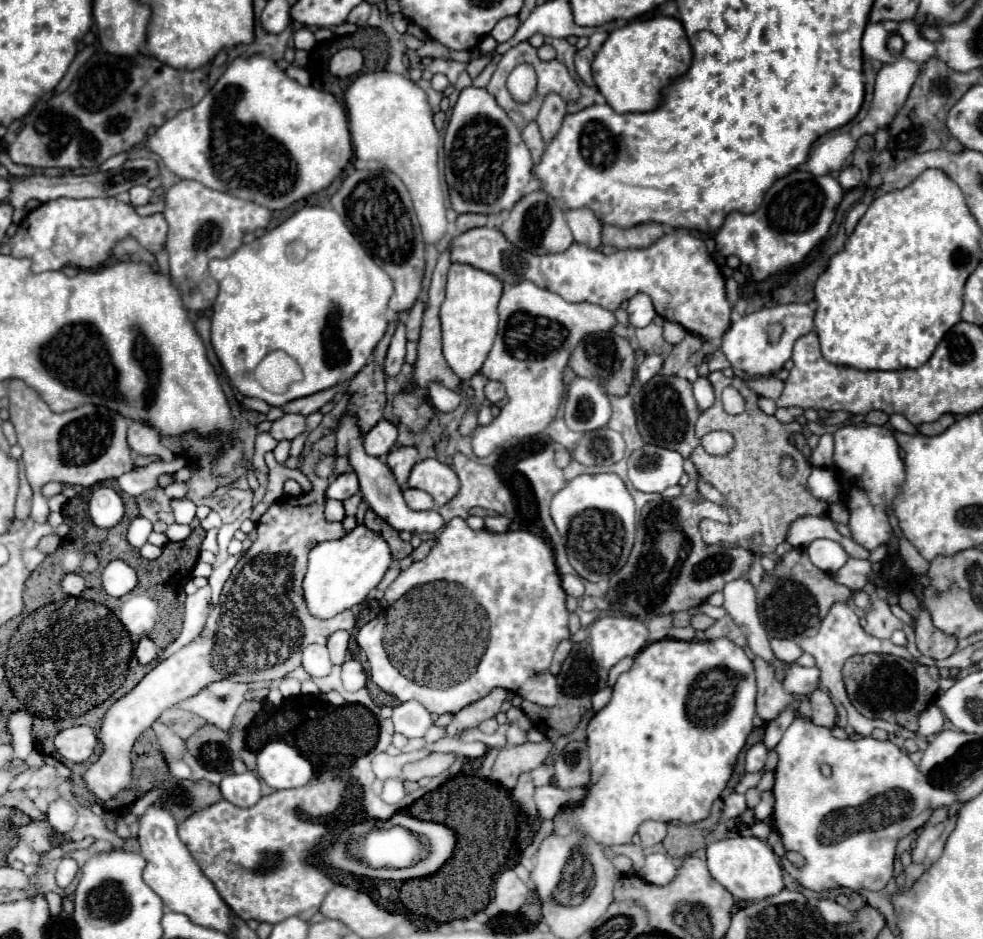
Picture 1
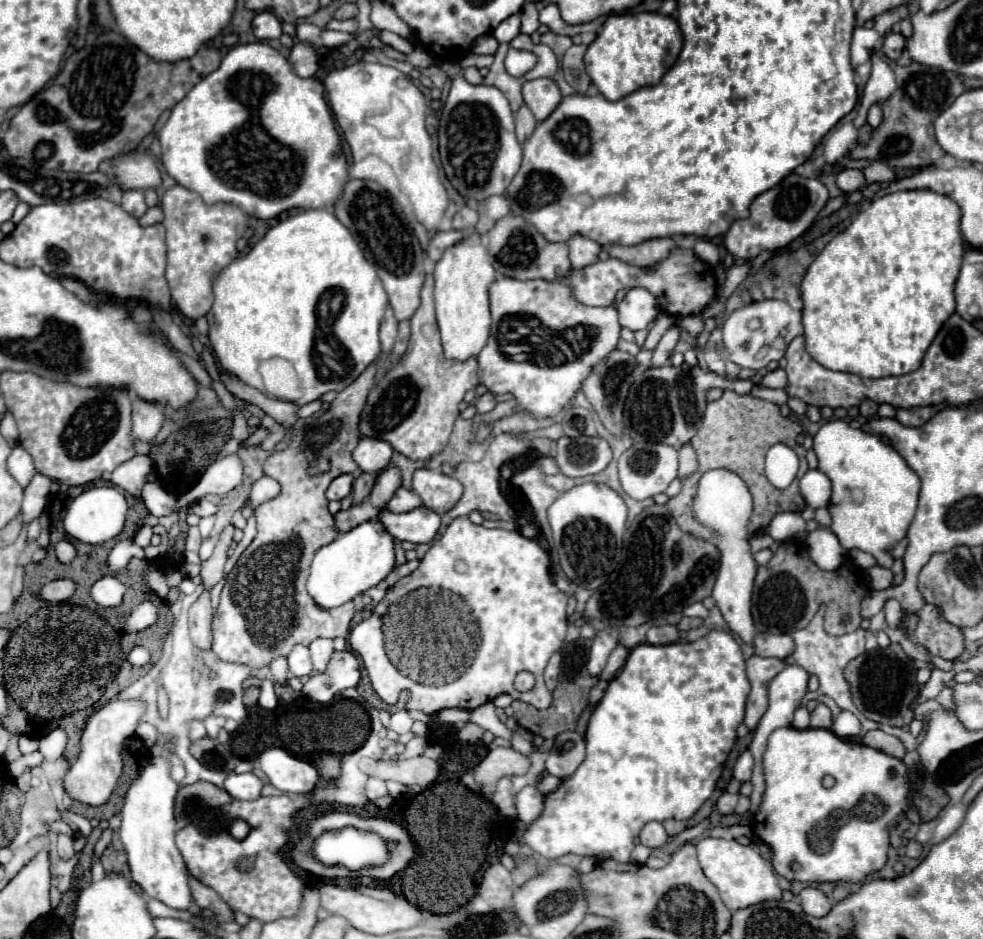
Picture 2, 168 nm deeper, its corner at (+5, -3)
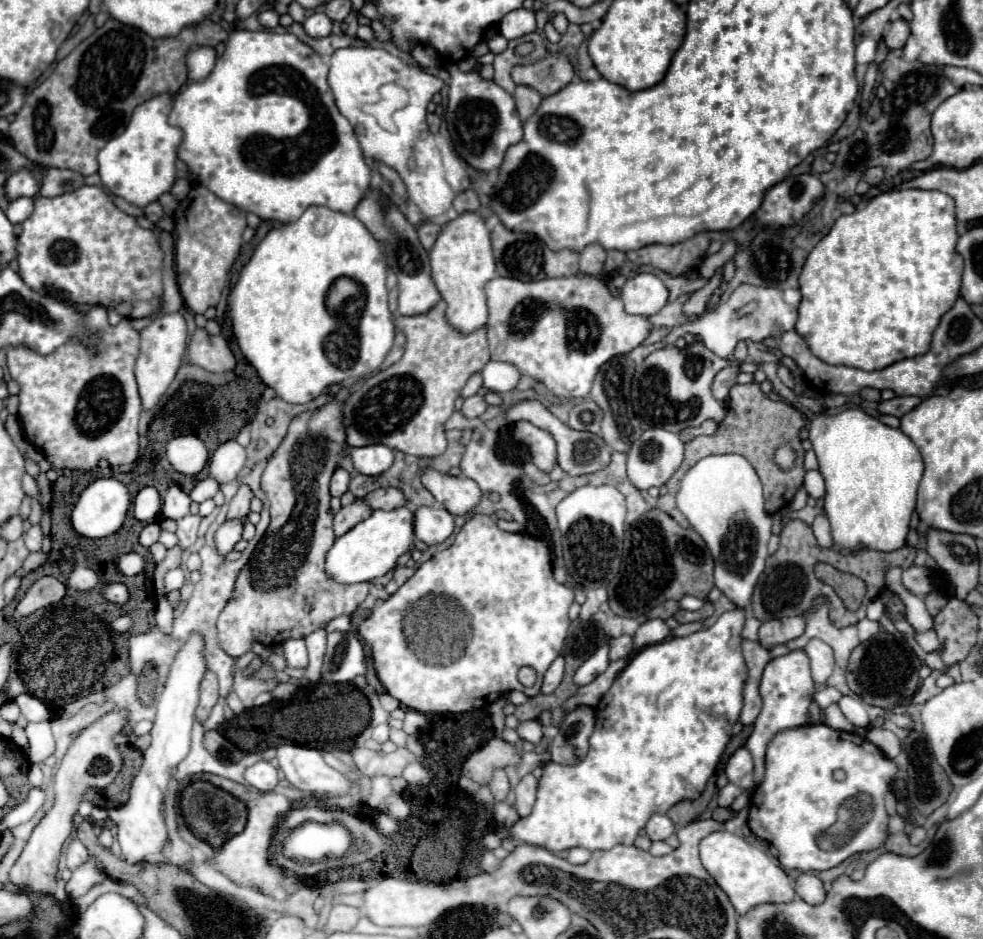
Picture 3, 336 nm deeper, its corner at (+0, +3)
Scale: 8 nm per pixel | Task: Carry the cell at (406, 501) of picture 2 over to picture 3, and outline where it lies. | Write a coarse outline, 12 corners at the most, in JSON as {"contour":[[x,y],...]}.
{"contour":[[377,489],[365,497],[373,509],[407,505],[403,489]]}

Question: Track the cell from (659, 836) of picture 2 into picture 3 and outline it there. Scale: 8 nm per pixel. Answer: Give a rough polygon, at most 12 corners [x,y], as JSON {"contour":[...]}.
{"contour":[[653,815],[645,827],[651,841],[675,831],[667,815]]}

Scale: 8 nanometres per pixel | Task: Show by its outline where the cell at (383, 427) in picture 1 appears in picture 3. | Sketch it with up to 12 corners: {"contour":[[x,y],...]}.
{"contour":[[383,443],[353,447],[353,465],[363,475],[381,475],[395,459]]}

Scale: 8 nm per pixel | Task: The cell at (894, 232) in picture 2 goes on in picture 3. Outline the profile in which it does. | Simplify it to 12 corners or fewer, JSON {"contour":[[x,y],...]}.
{"contour":[[887,191],[799,275],[795,331],[863,371],[959,299],[955,203]]}

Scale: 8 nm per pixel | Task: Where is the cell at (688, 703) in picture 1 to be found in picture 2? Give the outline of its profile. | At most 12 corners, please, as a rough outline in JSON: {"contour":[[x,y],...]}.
{"contour":[[726,631],[634,647],[522,843],[630,861],[690,819],[750,683]]}

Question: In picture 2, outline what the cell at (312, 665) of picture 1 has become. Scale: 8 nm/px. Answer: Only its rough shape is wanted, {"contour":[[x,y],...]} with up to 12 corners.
{"contour":[[294,647],[288,655],[290,673],[312,673],[308,647]]}

